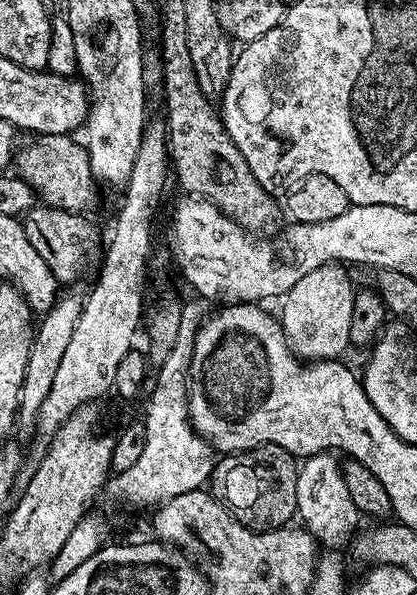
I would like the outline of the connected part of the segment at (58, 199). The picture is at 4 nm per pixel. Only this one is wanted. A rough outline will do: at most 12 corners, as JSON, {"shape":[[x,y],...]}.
{"shape":[[39,135],[17,174],[43,204],[75,213],[94,203],[87,148]]}

